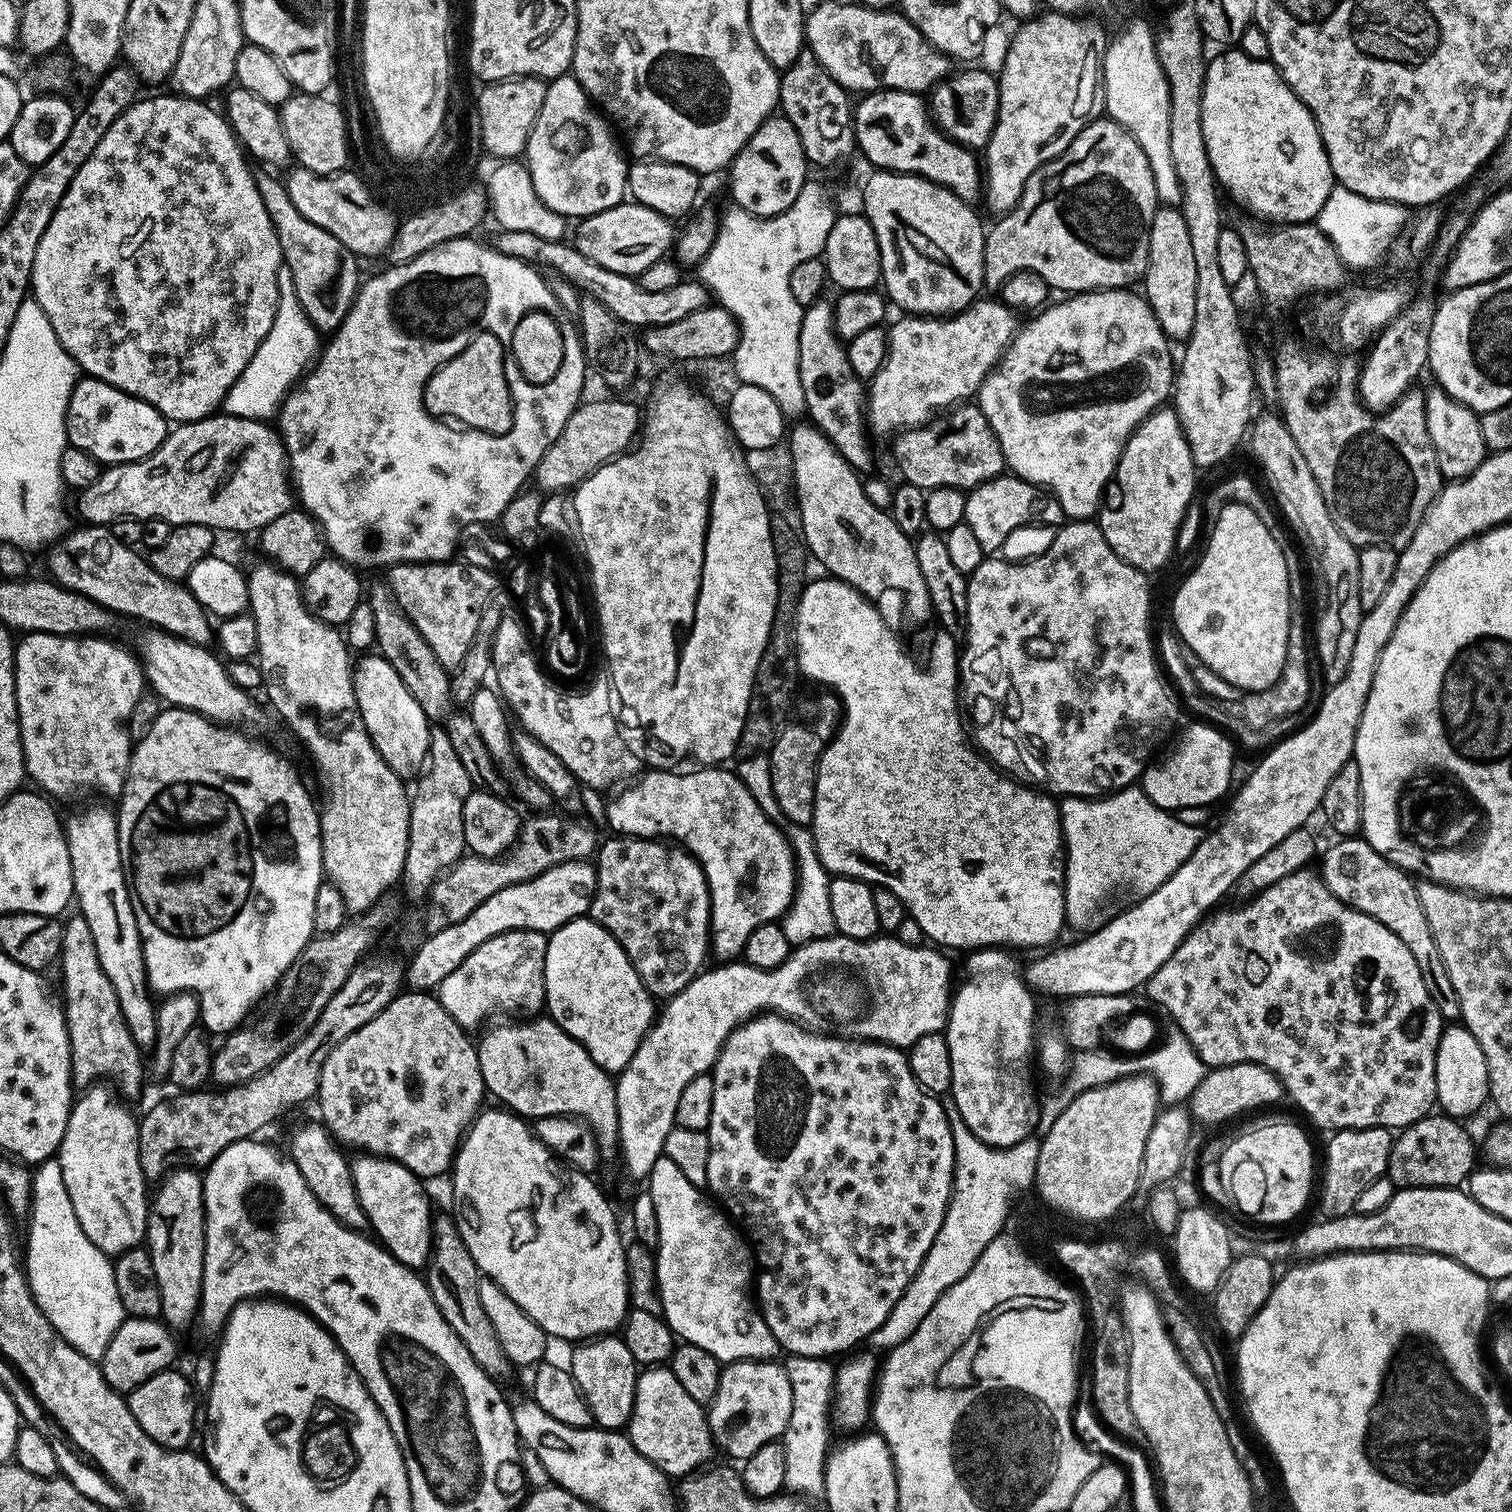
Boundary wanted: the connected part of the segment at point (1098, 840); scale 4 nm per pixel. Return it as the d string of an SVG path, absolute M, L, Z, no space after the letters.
M1140 786L1120 788L1103 796L1089 798L1087 796L1066 796L1059 801L1060 830L1062 844L1066 849L1063 857L1064 865L1064 914L1069 925L1087 929L1096 911L1115 894L1118 888L1133 888L1136 894L1153 892L1186 858L1194 854L1200 845L1202 832L1195 826L1206 823L1212 812L1209 805L1182 807L1177 812L1167 808L1159 808Z

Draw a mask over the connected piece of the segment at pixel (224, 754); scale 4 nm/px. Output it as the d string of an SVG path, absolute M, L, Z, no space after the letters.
M165 707L158 714L154 726L150 726L150 734L135 741L132 761L128 763L128 779L124 782L124 790L118 800L122 866L130 902L134 906L134 918L138 922L148 987L156 994L193 992L200 1003L203 1027L212 1034L227 1034L245 1023L253 1009L275 988L285 970L294 963L309 940L313 939L314 894L318 894L318 886L325 879L318 804L308 800L307 786L300 781L299 774L292 769L286 757L279 756L262 741L251 740L243 734L248 735L235 727L221 726L214 720L199 716L189 708Z

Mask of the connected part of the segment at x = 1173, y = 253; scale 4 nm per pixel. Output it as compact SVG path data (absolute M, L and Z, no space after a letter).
M1176 206L1157 207L1148 231L1148 265L1142 281L1142 295L1147 300L1150 310L1154 310L1160 328L1169 341L1187 341L1188 335L1194 330L1194 302L1197 290L1198 266L1194 266L1194 246L1190 243L1190 230L1186 230L1184 213Z

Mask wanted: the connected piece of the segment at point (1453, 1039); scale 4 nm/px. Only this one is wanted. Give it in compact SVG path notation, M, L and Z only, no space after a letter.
M1452 1022L1440 1034L1438 1050L1436 1051L1436 1104L1447 1115L1453 1118L1471 1118L1481 1111L1480 1107L1489 1103L1488 1071L1486 1070L1486 1057L1482 1054L1482 1046L1470 1034L1470 1030L1463 1023Z

